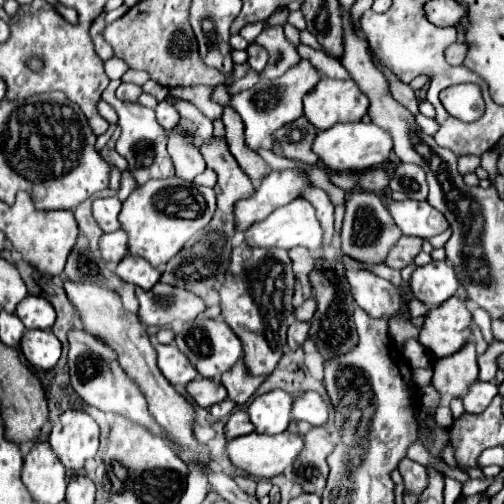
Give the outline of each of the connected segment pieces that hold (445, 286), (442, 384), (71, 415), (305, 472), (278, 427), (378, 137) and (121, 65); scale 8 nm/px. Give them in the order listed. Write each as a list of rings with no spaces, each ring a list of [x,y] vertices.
[[[446,260],[418,266],[410,278],[414,298],[418,298],[426,306],[438,306],[446,302],[450,296],[454,296],[458,286],[460,284],[456,282],[454,268]]]
[[[468,340],[458,352],[450,354],[448,358],[434,360],[432,368],[434,368],[432,386],[440,394],[464,396],[466,388],[478,378],[474,342]]]
[[[66,410],[52,424],[48,438],[52,450],[68,470],[82,470],[84,460],[94,458],[98,450],[98,424],[82,410]]]
[[[324,426],[310,428],[302,438],[304,448],[294,460],[294,482],[298,482],[304,492],[320,494],[328,478],[326,456],[332,452],[332,438]]]
[[[272,390],[254,398],[248,406],[250,422],[258,434],[280,434],[288,428],[294,396],[284,390]]]
[[[372,122],[336,124],[330,130],[318,132],[318,136],[314,138],[312,150],[320,156],[322,164],[330,172],[354,172],[354,170],[366,170],[388,162],[388,154],[392,150],[392,138],[388,138],[388,132],[384,132],[382,128],[376,128],[376,124]]]
[[[112,56],[110,60],[104,62],[104,70],[110,78],[122,78],[122,74],[128,70],[128,64],[122,60],[122,58],[116,58]]]

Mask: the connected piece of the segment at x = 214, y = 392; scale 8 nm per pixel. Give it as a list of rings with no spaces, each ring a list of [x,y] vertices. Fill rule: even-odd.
[[[196,378],[196,380],[192,380],[186,386],[186,392],[202,408],[210,408],[210,406],[214,406],[220,400],[226,398],[224,386],[220,382],[216,382],[216,380],[210,380],[210,378]]]

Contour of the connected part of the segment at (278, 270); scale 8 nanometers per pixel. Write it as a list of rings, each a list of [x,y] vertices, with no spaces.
[[[240,244],[232,250],[226,280],[220,286],[222,316],[236,332],[244,346],[244,360],[248,370],[258,374],[270,374],[286,348],[286,318],[292,314],[294,272],[286,250],[278,248],[248,248]]]

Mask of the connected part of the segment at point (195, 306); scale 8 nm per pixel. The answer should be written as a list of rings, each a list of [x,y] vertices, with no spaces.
[[[162,282],[148,292],[136,288],[136,298],[140,302],[138,316],[146,326],[166,326],[174,320],[190,322],[206,308],[206,302],[200,296]]]

